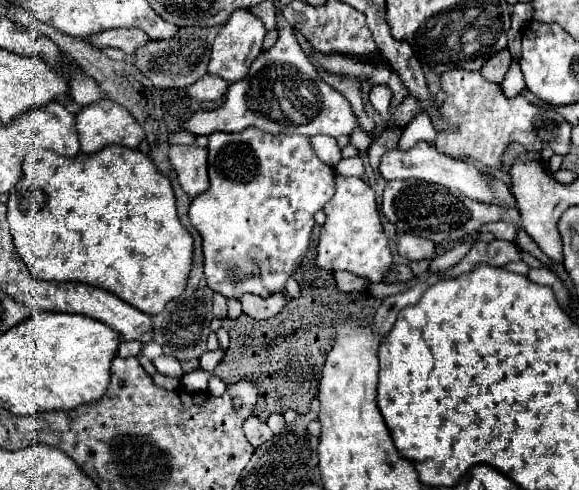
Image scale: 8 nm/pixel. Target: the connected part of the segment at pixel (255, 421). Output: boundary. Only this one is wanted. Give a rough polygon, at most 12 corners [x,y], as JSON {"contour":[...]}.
{"contour":[[258,416],[244,420],[244,436],[254,448],[274,434]]}

